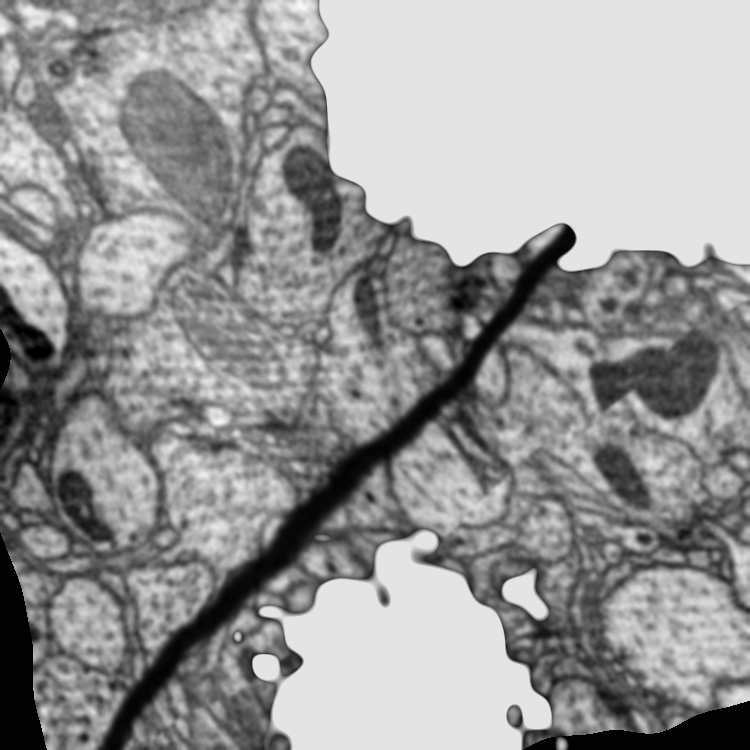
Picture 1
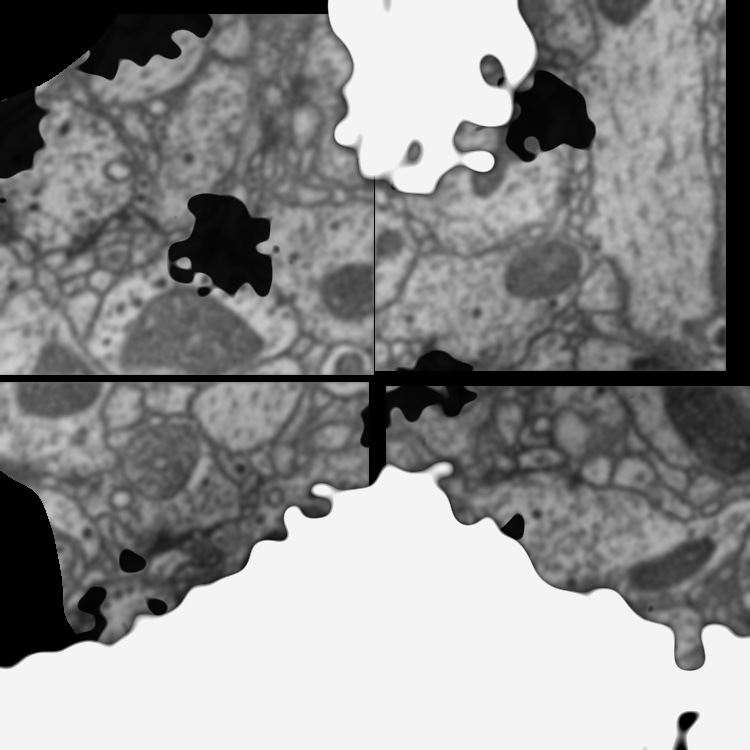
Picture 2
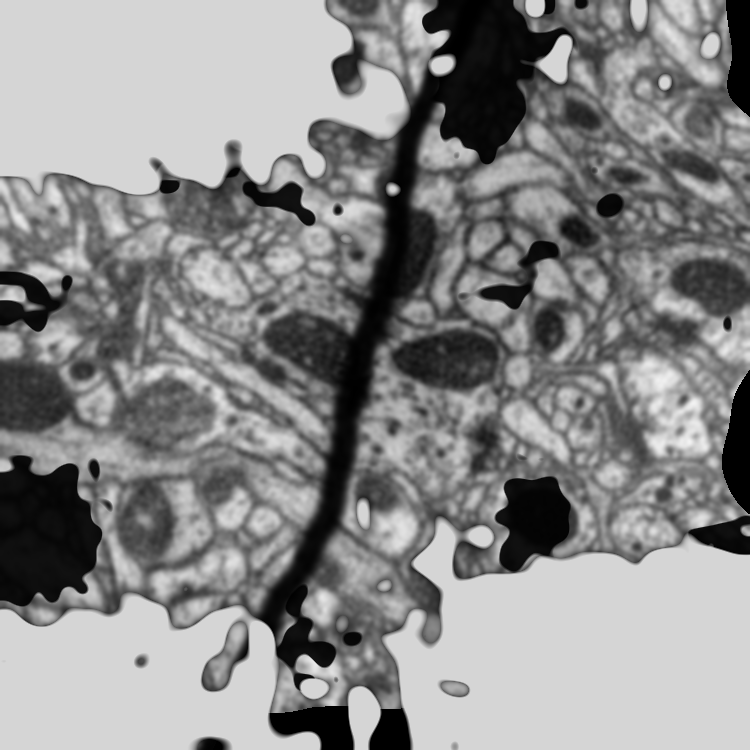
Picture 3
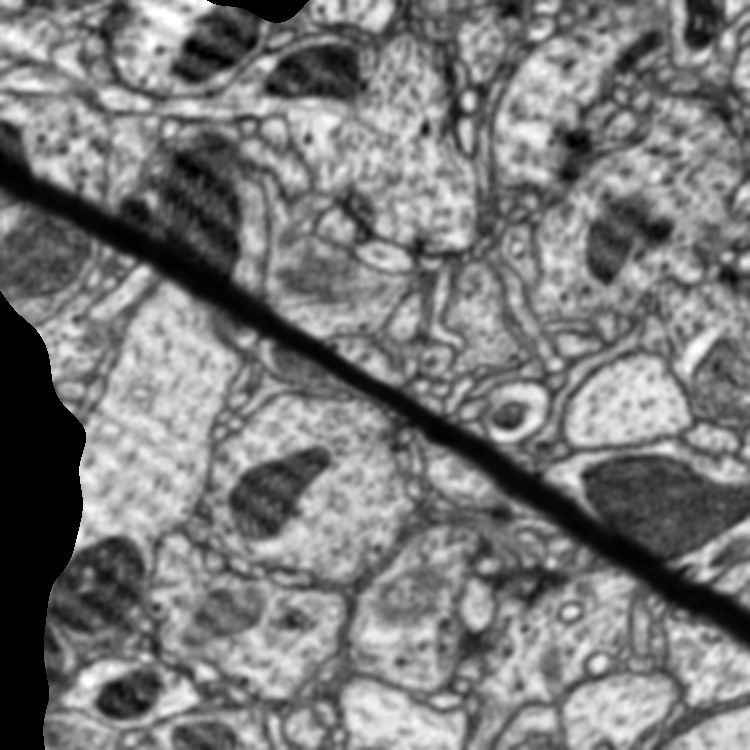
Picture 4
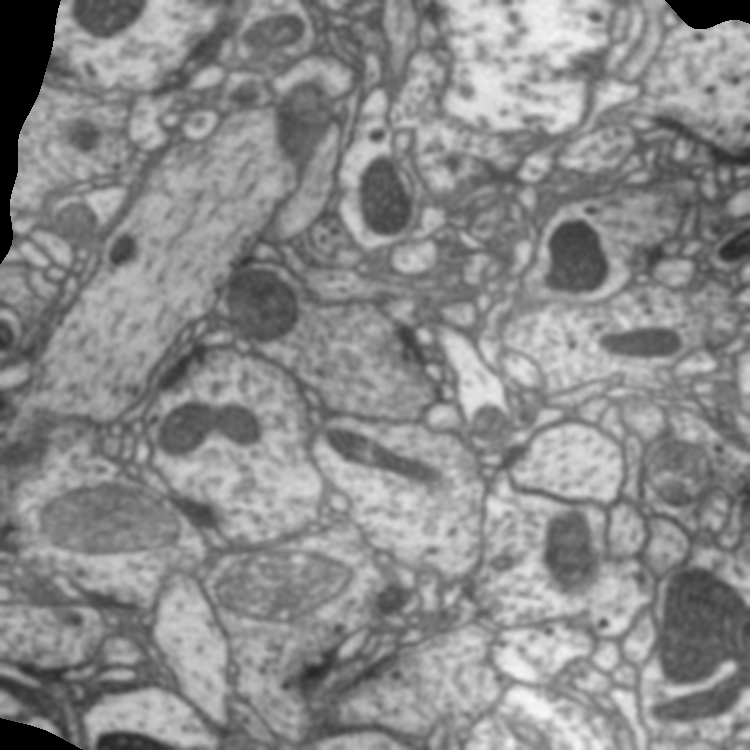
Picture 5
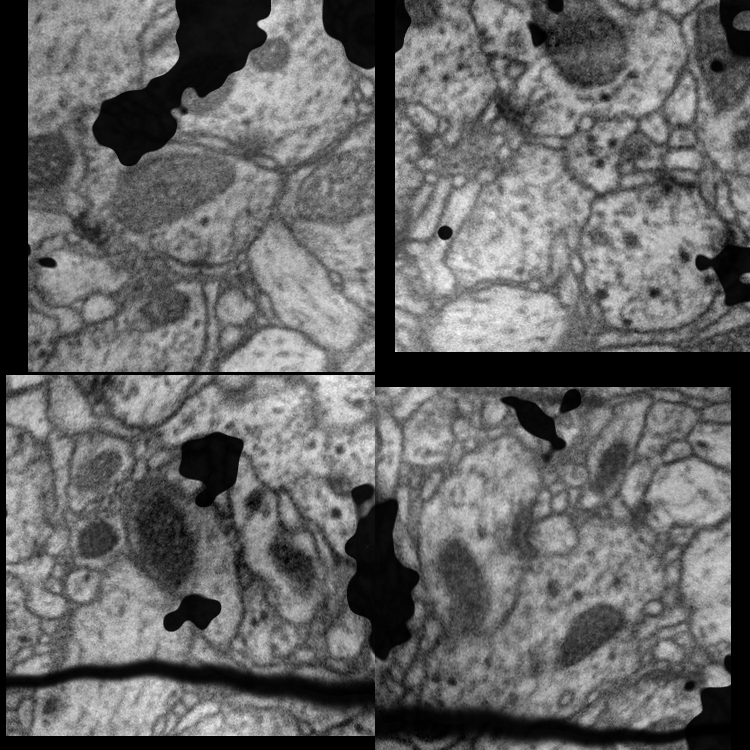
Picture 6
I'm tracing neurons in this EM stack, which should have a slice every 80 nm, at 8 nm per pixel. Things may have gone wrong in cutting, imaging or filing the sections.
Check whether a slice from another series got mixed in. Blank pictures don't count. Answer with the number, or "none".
3

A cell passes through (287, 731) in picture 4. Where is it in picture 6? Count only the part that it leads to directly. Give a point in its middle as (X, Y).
(233, 308)

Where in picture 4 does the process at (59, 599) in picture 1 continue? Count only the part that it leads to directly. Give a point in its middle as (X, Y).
(746, 748)

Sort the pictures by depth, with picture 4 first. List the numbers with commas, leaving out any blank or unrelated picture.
4, 2, 6, 5, 1

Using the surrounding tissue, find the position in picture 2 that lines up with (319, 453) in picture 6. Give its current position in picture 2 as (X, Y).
(595, 537)

